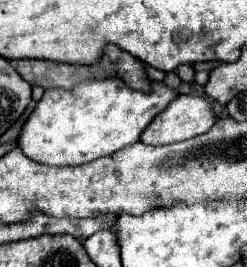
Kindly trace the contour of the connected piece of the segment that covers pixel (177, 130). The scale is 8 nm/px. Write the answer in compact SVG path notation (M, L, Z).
M177 96L161 110L155 120L143 130L141 142L173 144L205 134L215 124L215 114L207 100L197 96Z

